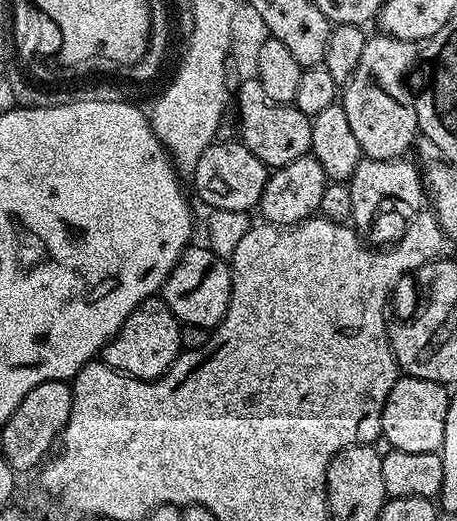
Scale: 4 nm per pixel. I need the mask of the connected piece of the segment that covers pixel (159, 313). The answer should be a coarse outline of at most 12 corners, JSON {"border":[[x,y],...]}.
{"border":[[148,297],[99,357],[154,381],[182,352],[183,326]]}

